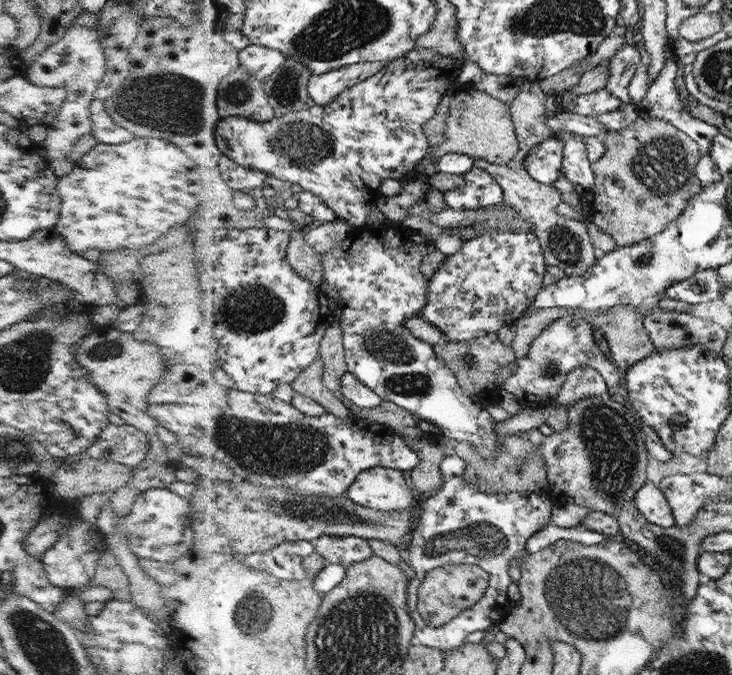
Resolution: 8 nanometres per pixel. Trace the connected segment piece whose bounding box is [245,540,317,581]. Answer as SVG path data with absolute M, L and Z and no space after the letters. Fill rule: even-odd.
M292 540L273 548L266 554L247 555L245 564L268 568L278 578L302 580L307 576L305 558L317 552L313 541Z

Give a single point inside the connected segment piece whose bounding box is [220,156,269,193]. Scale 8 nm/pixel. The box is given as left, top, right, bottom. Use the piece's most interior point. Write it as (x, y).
(240, 177)

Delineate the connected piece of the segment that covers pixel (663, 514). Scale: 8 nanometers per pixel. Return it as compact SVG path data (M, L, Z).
M648 482L647 485L642 486L635 497L635 502L640 514L648 522L665 529L675 526L675 515L671 510L670 503L663 490L660 490L655 483Z

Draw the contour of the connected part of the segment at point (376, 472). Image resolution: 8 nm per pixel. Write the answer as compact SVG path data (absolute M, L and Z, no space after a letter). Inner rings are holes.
M379 467L368 469L346 494L362 506L376 510L406 510L419 495L412 490L403 470Z

